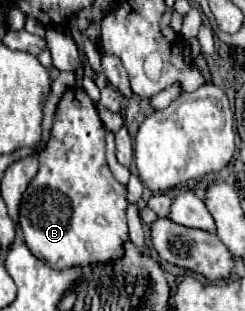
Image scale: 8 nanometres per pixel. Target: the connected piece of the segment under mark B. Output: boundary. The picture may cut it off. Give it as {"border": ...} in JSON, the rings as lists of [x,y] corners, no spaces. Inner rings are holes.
{"border":[[[67,89],[57,105],[53,131],[49,143],[39,153],[39,173],[29,183],[23,205],[19,211],[19,229],[23,233],[29,251],[45,261],[53,269],[65,269],[73,265],[103,263],[123,255],[123,243],[127,241],[127,189],[117,183],[109,171],[105,159],[105,127],[97,115],[95,103],[83,89]]]}

